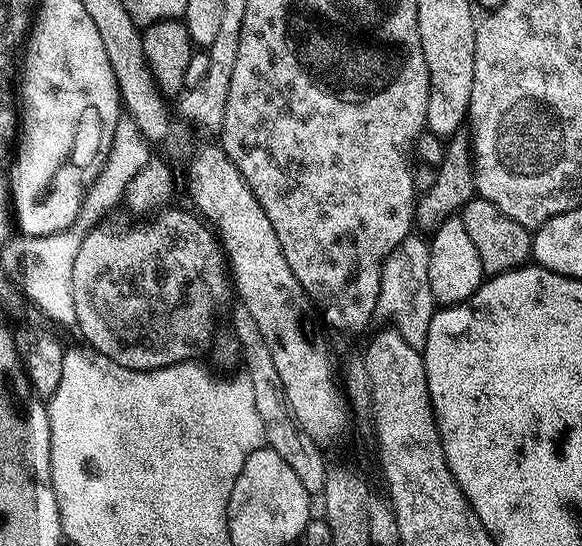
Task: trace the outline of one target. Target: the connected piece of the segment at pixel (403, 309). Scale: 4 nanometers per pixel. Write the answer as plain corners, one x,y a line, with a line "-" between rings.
413,233
403,239
385,261
377,310
381,316
384,314
388,319
396,319
395,328
406,337
410,349
423,352
430,333
430,321
438,304
430,287
430,243
427,238
419,239
418,235

